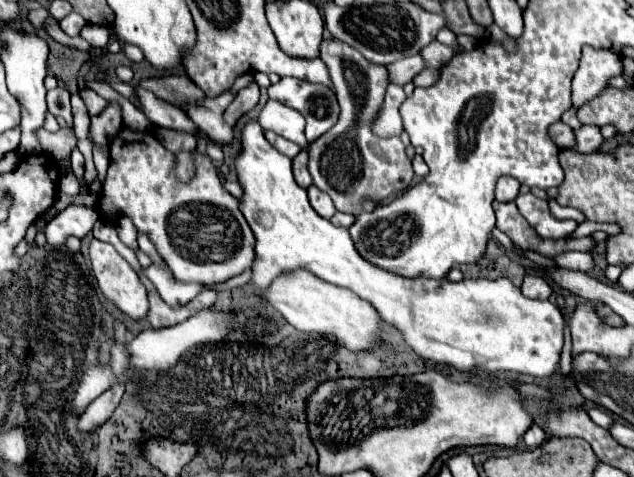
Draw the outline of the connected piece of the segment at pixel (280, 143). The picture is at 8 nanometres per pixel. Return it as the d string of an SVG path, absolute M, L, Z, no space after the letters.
M265 132L265 138L281 152L281 154L285 154L285 156L289 156L289 158L293 158L293 156L297 156L299 154L299 146L297 144L293 144L293 142L289 142L289 140L285 140L285 138L281 138L281 136L277 136L275 132Z

